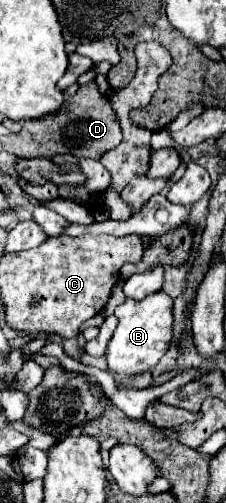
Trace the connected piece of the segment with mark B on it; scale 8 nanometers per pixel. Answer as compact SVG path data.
M154 292L144 300L126 298L114 312L118 318L118 328L108 344L106 360L114 374L134 376L146 372L158 364L158 360L166 354L172 342L172 298L166 292Z

